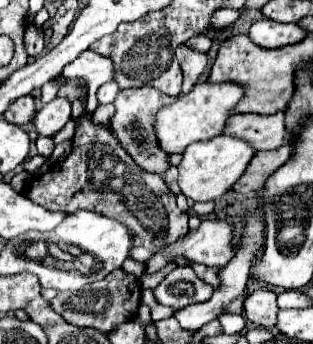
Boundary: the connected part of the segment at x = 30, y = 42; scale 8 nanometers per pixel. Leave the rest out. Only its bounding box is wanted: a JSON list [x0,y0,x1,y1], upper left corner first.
[24,26,44,56]

